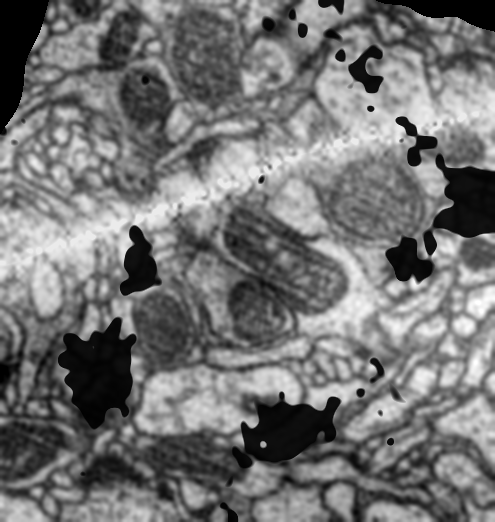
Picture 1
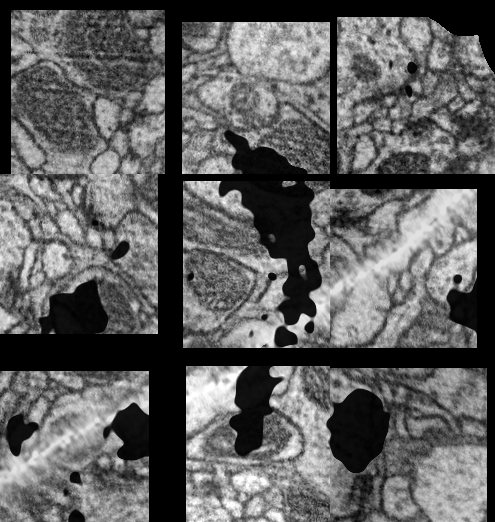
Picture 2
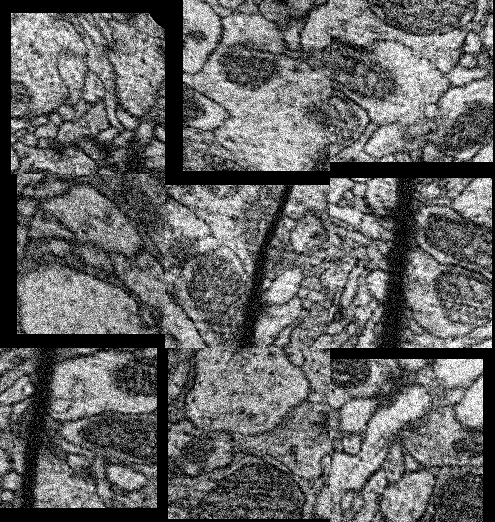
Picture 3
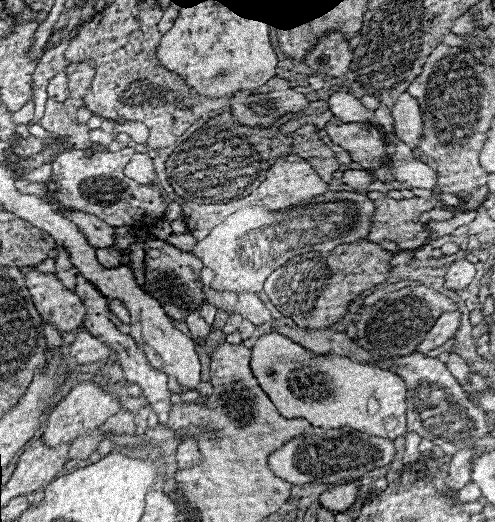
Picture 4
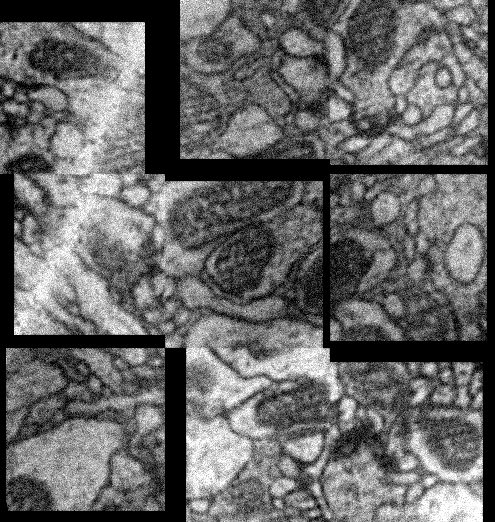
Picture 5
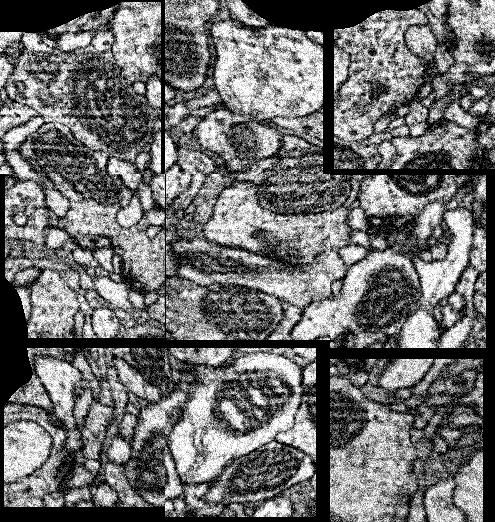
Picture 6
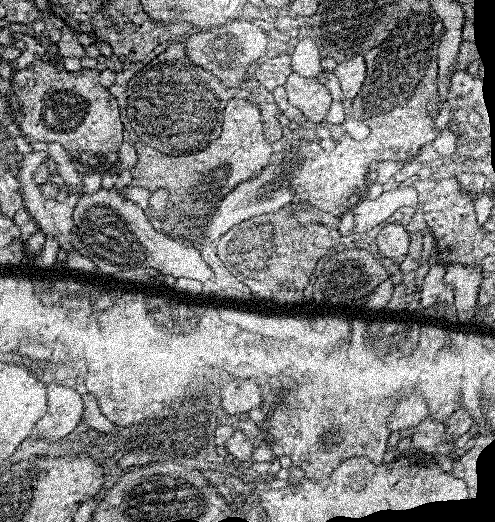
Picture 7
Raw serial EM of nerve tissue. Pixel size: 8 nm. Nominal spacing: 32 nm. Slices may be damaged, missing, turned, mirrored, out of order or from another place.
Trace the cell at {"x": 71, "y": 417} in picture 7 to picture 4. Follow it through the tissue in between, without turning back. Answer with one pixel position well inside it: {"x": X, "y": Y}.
{"x": 160, "y": 513}

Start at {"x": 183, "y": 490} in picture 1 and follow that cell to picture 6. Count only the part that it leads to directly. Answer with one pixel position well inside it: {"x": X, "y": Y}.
{"x": 275, "y": 512}

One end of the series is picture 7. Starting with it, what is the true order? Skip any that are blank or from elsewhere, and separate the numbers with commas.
7, 6, 2, 3, 4, 5, 1

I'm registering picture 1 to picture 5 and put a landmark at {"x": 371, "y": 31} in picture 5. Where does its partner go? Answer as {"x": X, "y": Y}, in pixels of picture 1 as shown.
{"x": 141, "y": 98}

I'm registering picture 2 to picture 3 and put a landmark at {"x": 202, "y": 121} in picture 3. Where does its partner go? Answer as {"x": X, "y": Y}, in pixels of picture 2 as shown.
{"x": 285, "y": 452}

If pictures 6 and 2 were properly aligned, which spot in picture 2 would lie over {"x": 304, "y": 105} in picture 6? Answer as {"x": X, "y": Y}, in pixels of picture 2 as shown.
{"x": 309, "y": 70}

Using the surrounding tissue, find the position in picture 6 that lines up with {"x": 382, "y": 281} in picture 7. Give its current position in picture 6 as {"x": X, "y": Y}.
{"x": 124, "y": 361}

